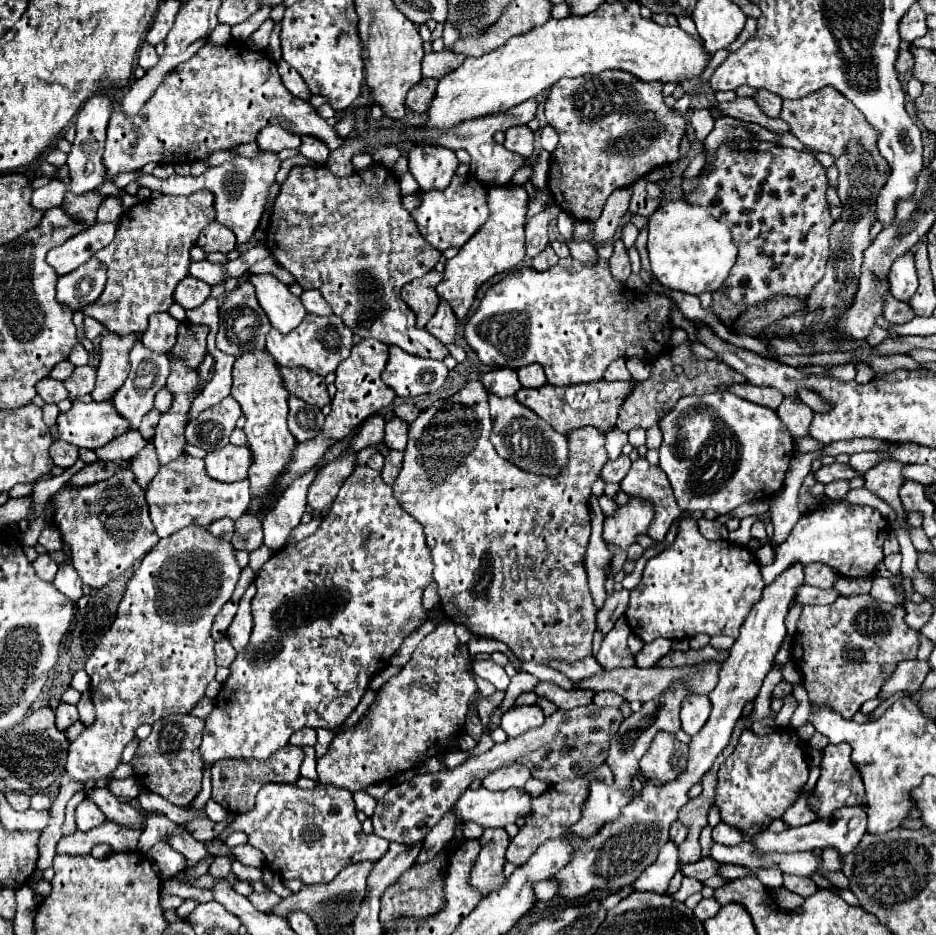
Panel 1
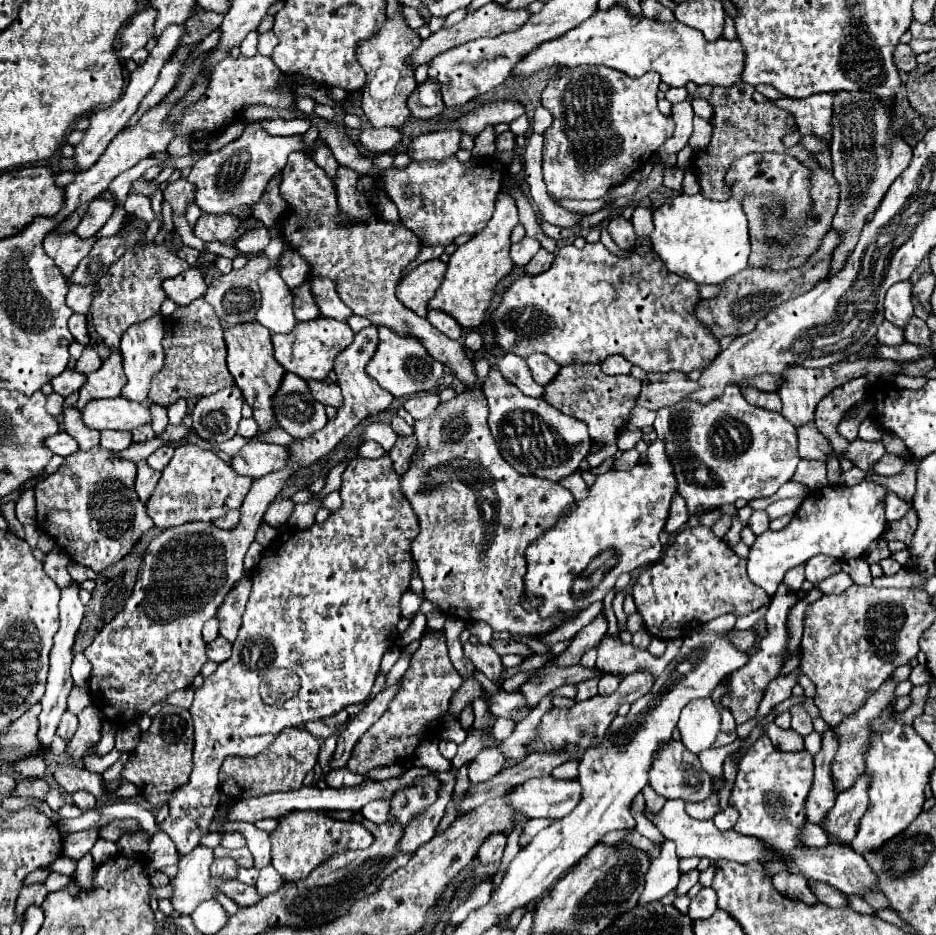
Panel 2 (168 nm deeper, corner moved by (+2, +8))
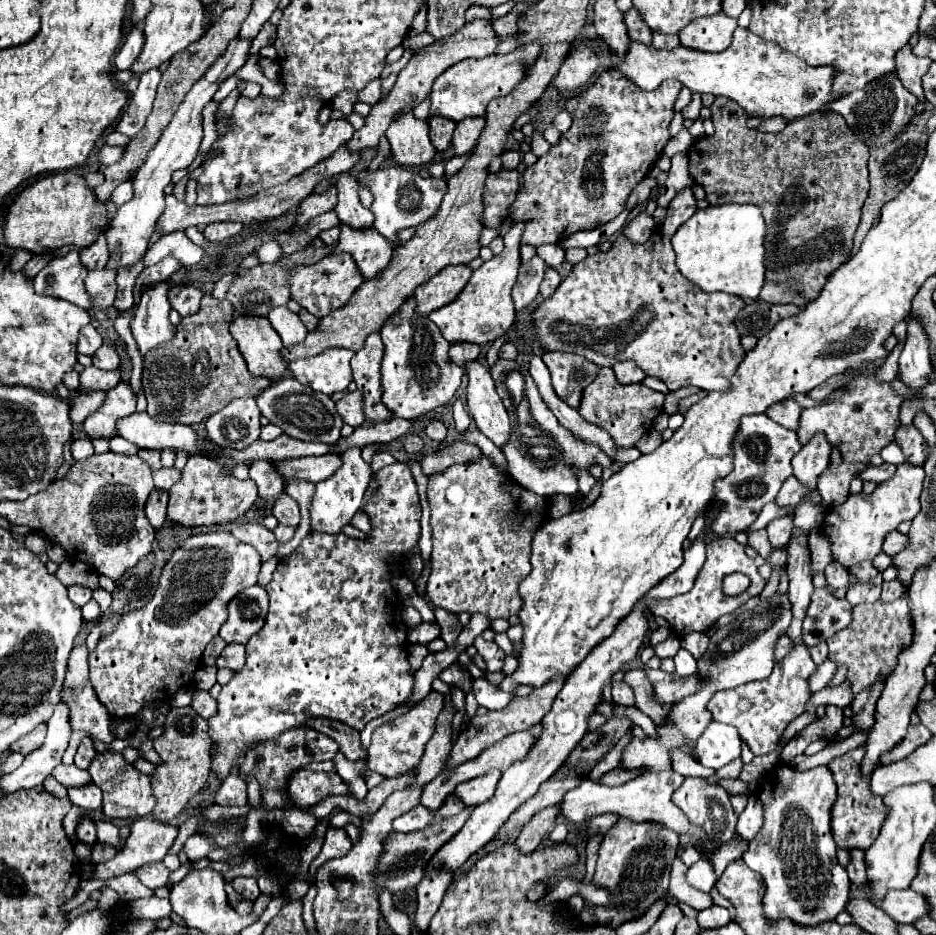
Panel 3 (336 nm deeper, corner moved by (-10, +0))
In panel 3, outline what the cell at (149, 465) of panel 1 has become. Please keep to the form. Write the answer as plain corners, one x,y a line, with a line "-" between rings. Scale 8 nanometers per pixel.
153,490
145,504
145,514
155,530
163,528
163,524
167,520
167,492

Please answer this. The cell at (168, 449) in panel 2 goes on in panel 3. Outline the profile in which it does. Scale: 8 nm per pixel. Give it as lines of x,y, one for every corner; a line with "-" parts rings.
161,468
153,474
153,482
155,482
157,490
169,490
179,478
181,478
181,474
175,468

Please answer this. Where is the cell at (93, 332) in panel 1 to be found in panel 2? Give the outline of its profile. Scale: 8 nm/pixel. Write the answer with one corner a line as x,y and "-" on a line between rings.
73,314
69,318
69,330
75,336
77,342
89,344
89,332
87,332
87,316
85,314

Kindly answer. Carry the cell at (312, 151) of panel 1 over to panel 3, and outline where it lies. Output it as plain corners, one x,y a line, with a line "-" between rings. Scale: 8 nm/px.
347,172
337,176
337,190
339,190
339,202
337,202
337,216
343,226
351,226
353,230
365,230
371,228
375,222
375,216
369,208
363,208
357,196
359,182
351,178

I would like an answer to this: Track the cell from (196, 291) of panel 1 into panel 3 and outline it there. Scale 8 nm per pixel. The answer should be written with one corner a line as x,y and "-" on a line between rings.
173,286
169,290
169,300
171,306
181,314
181,316
191,316
199,310
199,302
203,298
203,292
195,286

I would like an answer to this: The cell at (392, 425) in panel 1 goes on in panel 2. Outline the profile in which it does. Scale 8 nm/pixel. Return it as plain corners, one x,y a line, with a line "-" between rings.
393,416
391,428
393,428
395,434
399,434
399,436
411,436
411,434
413,434
413,428
411,428
401,416

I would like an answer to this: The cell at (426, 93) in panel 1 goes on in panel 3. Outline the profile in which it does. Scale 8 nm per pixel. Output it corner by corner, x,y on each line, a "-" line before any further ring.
441,116
429,118
429,128
431,128
431,142
439,152
445,152
451,146
451,136
455,130
455,122
445,120

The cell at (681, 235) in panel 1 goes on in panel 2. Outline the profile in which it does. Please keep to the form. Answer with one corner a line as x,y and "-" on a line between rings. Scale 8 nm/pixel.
677,194
667,200
663,200
661,206
653,210
653,232
651,232
651,244
653,250
659,254
661,262
669,272
675,272
679,276
685,276
697,284
719,284
727,280
729,276
741,272
747,268
747,258
751,252
749,234
747,234
747,218
741,210
741,204
735,200
715,202
701,194
689,196
689,194

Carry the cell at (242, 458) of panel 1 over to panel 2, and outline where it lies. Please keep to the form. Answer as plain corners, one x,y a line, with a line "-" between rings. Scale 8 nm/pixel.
251,440
239,450
235,456
231,456
231,468
249,478
259,478
269,472
281,470
287,464
287,448
269,444
269,442
259,442

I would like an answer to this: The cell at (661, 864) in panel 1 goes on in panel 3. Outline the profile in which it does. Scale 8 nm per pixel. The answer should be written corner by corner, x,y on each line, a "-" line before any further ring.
701,858
697,864
693,864
687,870
687,882
693,884
695,888
699,888
701,892
711,892
715,882
717,882
717,874
715,874
711,862

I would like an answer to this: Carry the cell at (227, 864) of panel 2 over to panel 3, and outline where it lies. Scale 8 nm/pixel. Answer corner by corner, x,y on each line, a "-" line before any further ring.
239,876
239,878
235,878
231,884
233,884
233,888
235,888
241,896
245,896
245,900
251,900
251,902
255,902
255,900
259,898
259,894
261,894
255,878
241,878
241,876

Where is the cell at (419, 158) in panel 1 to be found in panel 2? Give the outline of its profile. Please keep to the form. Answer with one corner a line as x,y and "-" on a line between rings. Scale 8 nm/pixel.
457,128
421,134
415,140
411,140
411,144
407,146
407,154
411,156
413,162
425,162
425,160
443,162
445,158
453,158
457,154
459,138
461,130

